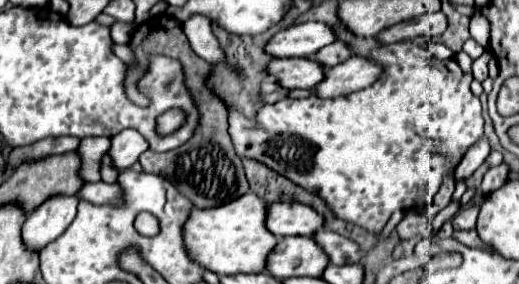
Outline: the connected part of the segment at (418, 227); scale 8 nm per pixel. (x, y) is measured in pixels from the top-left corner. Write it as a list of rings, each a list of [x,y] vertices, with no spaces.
[[[407,212],[405,218],[397,224],[397,234],[401,240],[409,240],[413,236],[423,236],[431,230],[431,220],[417,212]]]

